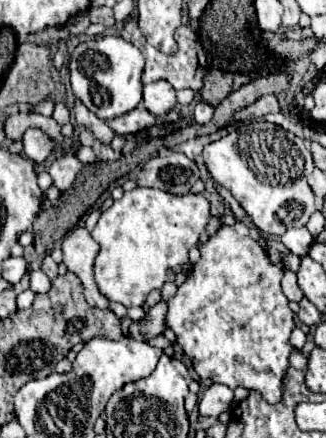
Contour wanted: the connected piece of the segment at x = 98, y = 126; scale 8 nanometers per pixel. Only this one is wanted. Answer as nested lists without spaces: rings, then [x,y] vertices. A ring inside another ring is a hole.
[[[81,101],[75,103],[73,111],[75,111],[75,119],[77,119],[77,123],[83,125],[83,127],[87,127],[87,129],[95,135],[97,141],[101,141],[103,145],[109,145],[109,143],[113,141],[115,133],[107,127],[107,123],[101,121],[95,113],[91,113],[91,111],[81,103]]]

